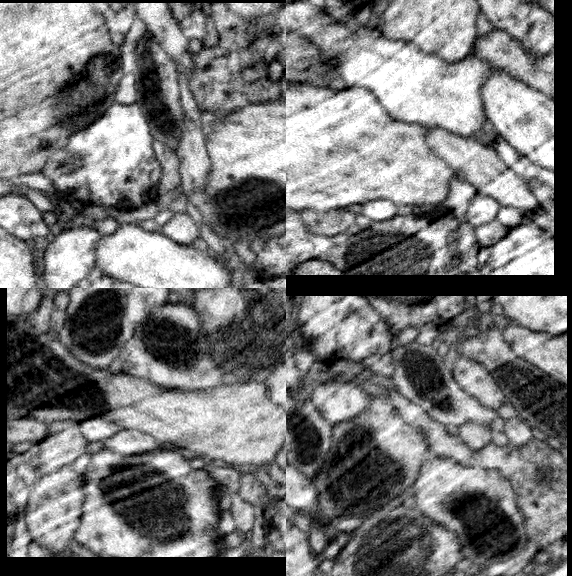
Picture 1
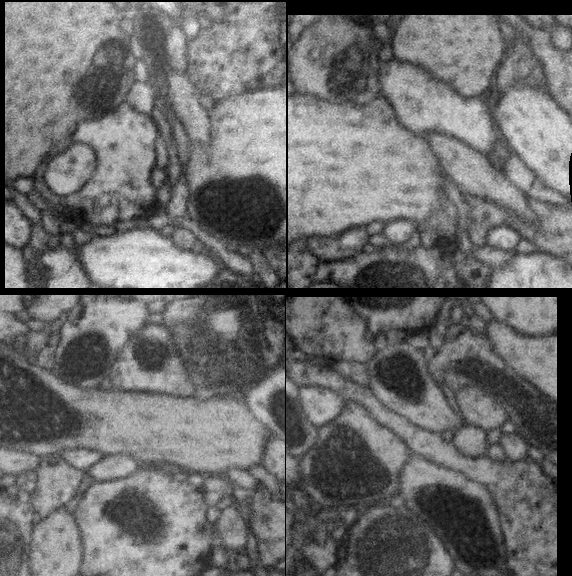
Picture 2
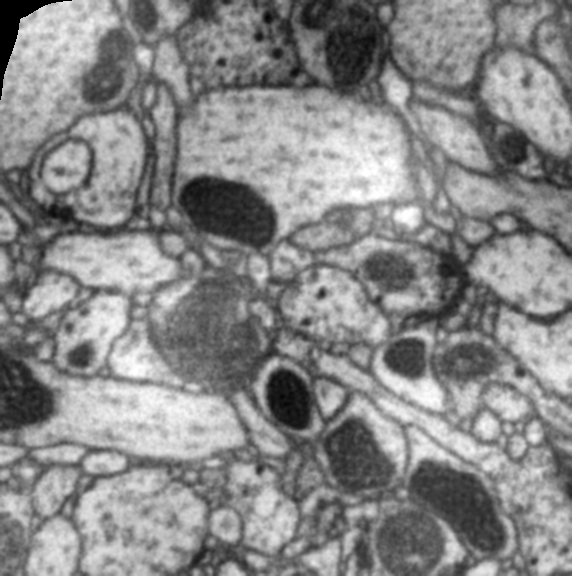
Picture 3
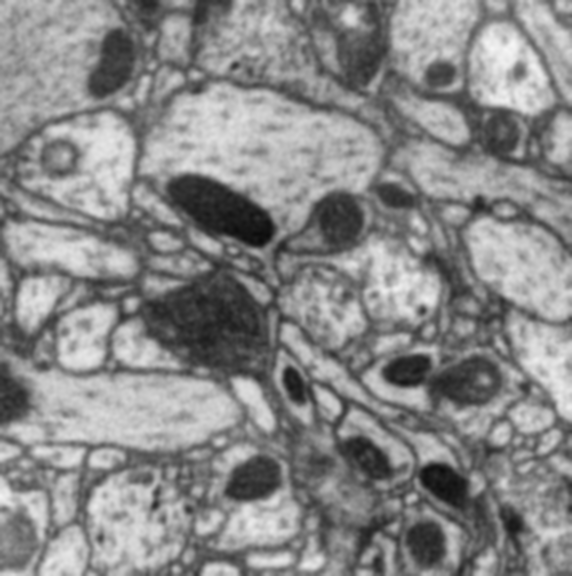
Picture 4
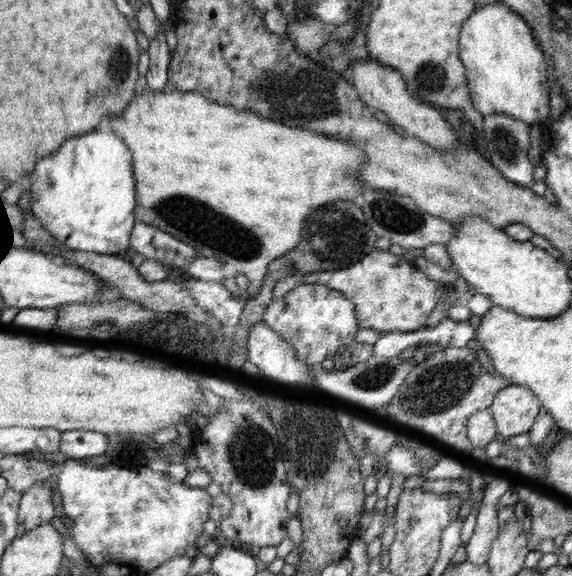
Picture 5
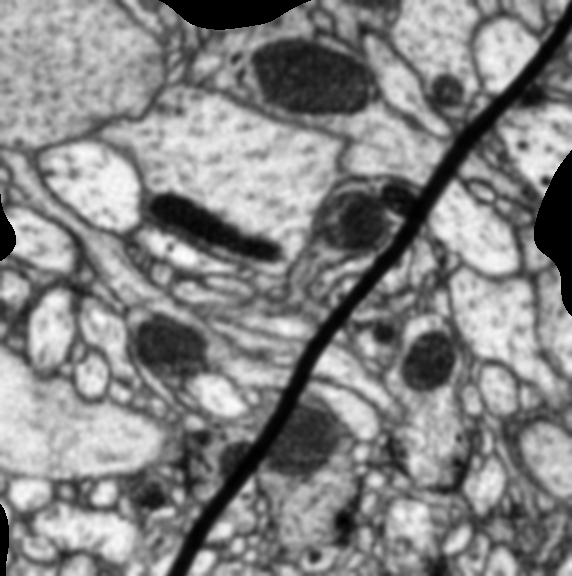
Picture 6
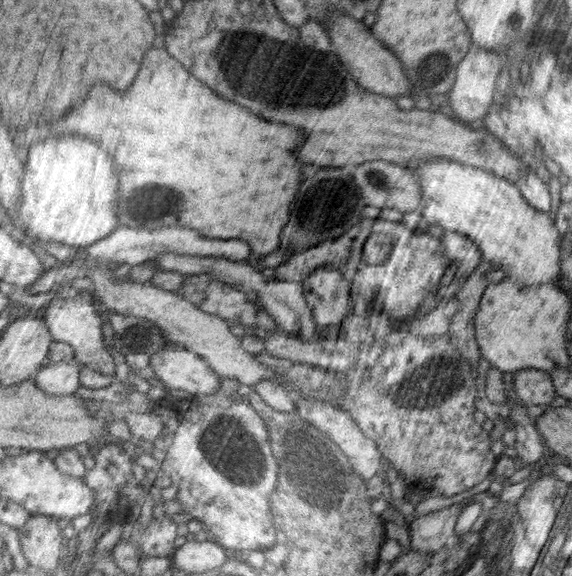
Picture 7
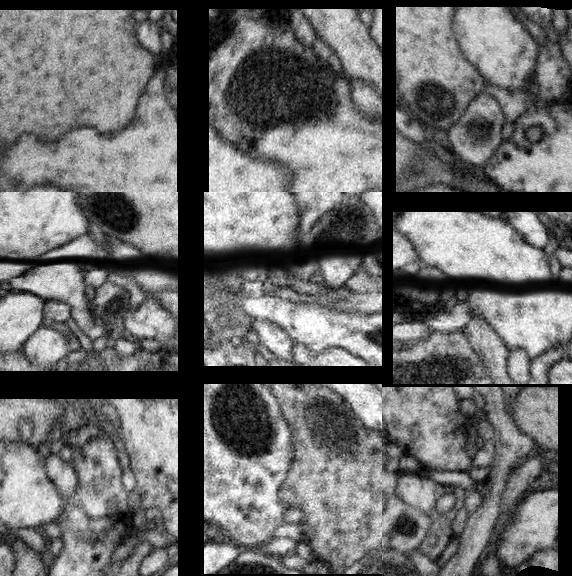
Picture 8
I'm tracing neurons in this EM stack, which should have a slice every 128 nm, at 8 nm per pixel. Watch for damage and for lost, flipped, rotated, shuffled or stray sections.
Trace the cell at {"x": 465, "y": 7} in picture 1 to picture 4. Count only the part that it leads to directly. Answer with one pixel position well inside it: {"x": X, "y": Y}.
{"x": 427, "y": 34}

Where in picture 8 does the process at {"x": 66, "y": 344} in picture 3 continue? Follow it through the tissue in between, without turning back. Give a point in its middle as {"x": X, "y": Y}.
{"x": 48, "y": 345}

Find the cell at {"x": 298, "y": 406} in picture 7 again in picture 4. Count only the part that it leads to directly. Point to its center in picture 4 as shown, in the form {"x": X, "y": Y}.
{"x": 382, "y": 459}

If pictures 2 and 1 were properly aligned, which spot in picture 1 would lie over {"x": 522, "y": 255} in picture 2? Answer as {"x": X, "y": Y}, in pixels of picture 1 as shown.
{"x": 504, "y": 223}

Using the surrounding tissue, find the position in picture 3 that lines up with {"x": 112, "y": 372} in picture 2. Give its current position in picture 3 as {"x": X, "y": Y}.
{"x": 113, "y": 365}

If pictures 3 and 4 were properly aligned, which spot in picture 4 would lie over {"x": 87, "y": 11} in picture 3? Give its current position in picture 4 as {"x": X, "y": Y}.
{"x": 79, "y": 13}

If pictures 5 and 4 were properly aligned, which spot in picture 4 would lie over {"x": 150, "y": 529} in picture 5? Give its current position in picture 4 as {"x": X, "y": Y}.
{"x": 145, "y": 540}

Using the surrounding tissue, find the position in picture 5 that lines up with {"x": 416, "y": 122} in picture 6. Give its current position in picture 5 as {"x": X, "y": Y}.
{"x": 397, "y": 121}

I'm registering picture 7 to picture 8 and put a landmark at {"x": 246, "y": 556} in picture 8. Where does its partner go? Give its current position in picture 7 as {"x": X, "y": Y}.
{"x": 223, "y": 557}

